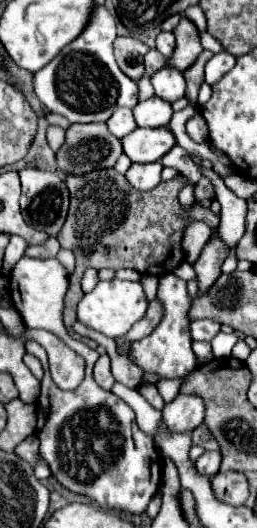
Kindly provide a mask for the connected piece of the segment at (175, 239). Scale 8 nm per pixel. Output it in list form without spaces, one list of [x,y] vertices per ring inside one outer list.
[[[114,168],[110,170],[94,170],[88,174],[68,174],[66,186],[70,190],[70,212],[64,222],[64,228],[58,234],[58,242],[62,248],[68,248],[76,256],[76,268],[70,276],[63,310],[63,320],[70,332],[76,322],[76,309],[84,293],[80,289],[80,278],[86,268],[132,268],[140,274],[162,276],[174,270],[184,260],[184,252],[180,246],[184,226],[188,218],[204,220],[210,228],[216,228],[220,218],[202,206],[192,206],[190,212],[184,212],[178,202],[178,192],[184,188],[186,178],[160,182],[154,190],[140,192],[134,190],[122,174]]]

